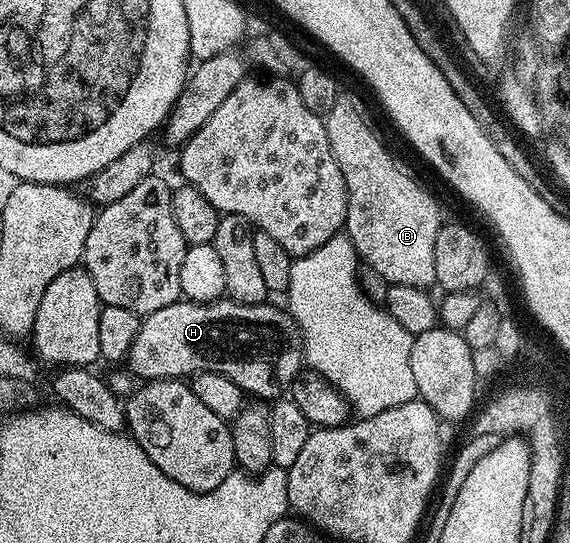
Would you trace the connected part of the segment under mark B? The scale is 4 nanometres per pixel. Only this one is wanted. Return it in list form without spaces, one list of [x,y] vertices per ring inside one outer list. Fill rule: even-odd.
[[[352,97],[334,103],[334,111],[330,111],[324,126],[330,139],[330,147],[334,151],[334,159],[338,159],[338,167],[342,167],[342,175],[346,179],[348,192],[347,219],[345,232],[354,243],[357,258],[364,261],[388,285],[405,285],[431,290],[436,285],[434,271],[434,243],[438,239],[438,231],[442,224],[440,209],[436,201],[392,158],[392,153],[376,138],[374,130],[368,126],[364,117],[359,117],[360,109]]]

